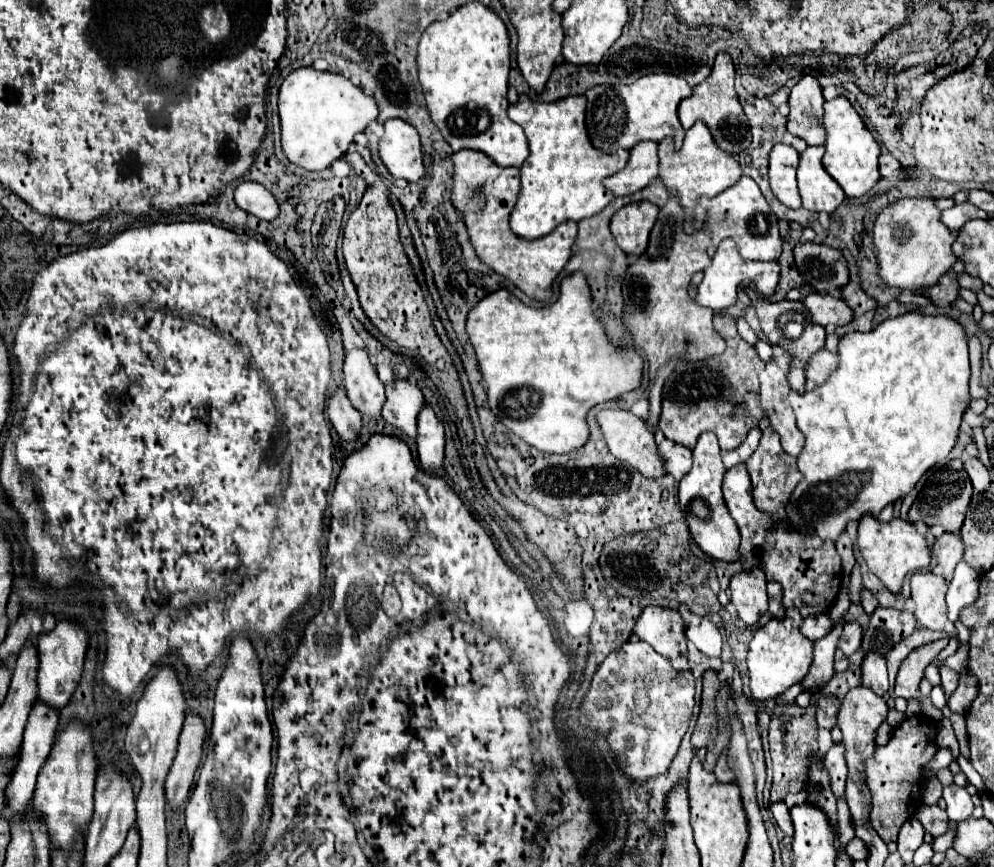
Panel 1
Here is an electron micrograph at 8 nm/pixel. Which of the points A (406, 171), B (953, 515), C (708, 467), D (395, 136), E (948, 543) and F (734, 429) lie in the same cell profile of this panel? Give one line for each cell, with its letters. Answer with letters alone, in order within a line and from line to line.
A D
B
C
E
F

